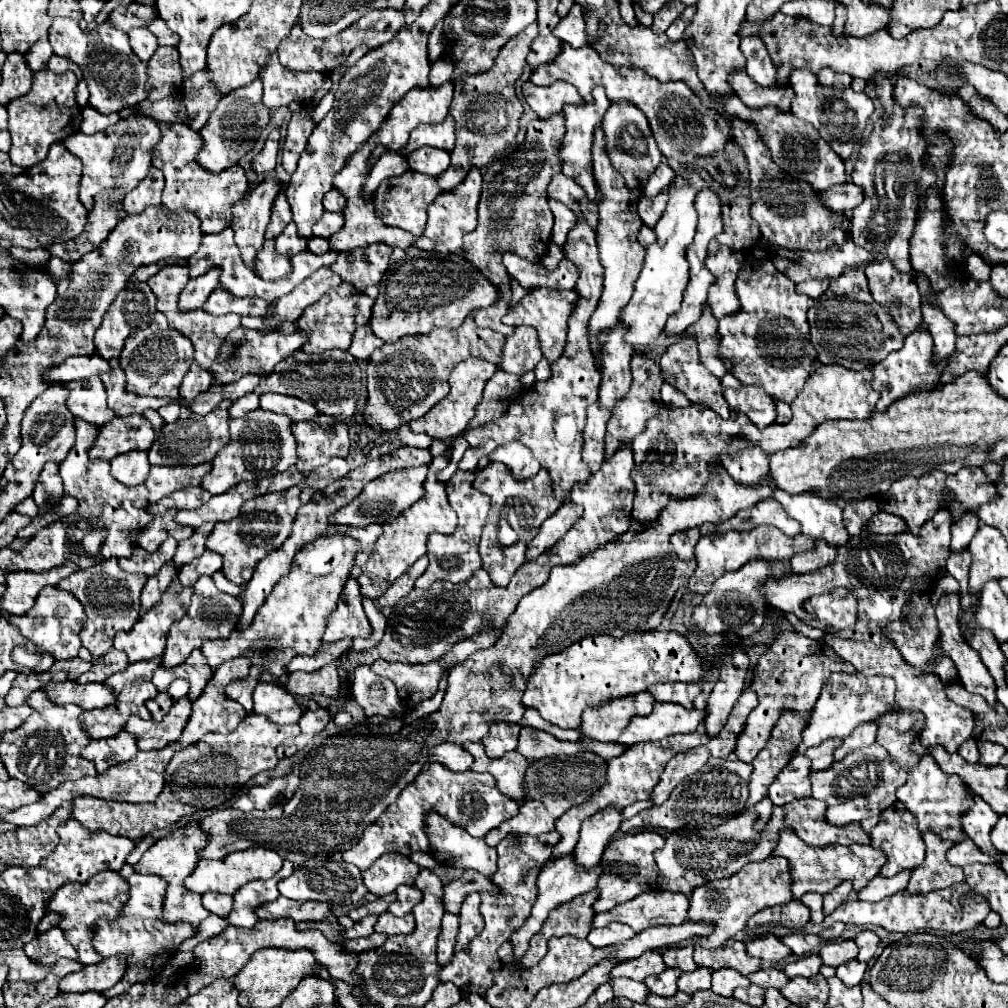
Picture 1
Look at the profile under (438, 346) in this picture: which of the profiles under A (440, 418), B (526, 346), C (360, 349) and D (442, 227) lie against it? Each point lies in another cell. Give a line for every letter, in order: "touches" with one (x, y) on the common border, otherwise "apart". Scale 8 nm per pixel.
A: touches (450, 383)
B: touches (502, 350)
C: touches (374, 350)
D: apart

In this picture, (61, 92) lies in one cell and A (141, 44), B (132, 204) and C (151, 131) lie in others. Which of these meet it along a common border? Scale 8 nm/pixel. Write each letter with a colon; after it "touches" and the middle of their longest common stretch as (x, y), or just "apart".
A: apart
B: apart
C: touches (72, 134)

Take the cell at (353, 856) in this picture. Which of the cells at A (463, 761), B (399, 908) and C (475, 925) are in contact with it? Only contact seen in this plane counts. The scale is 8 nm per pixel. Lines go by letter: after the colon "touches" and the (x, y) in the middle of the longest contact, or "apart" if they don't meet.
A: touches (448, 767)
B: apart
C: apart

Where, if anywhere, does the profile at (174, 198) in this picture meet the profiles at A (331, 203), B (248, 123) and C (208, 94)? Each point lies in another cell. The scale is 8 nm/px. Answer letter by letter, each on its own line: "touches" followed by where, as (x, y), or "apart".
A: apart
B: touches (202, 167)
C: touches (192, 128)

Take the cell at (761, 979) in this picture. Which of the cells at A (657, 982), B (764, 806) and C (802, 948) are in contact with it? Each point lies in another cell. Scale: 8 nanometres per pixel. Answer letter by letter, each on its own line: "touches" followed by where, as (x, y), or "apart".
A: apart
B: apart
C: apart

